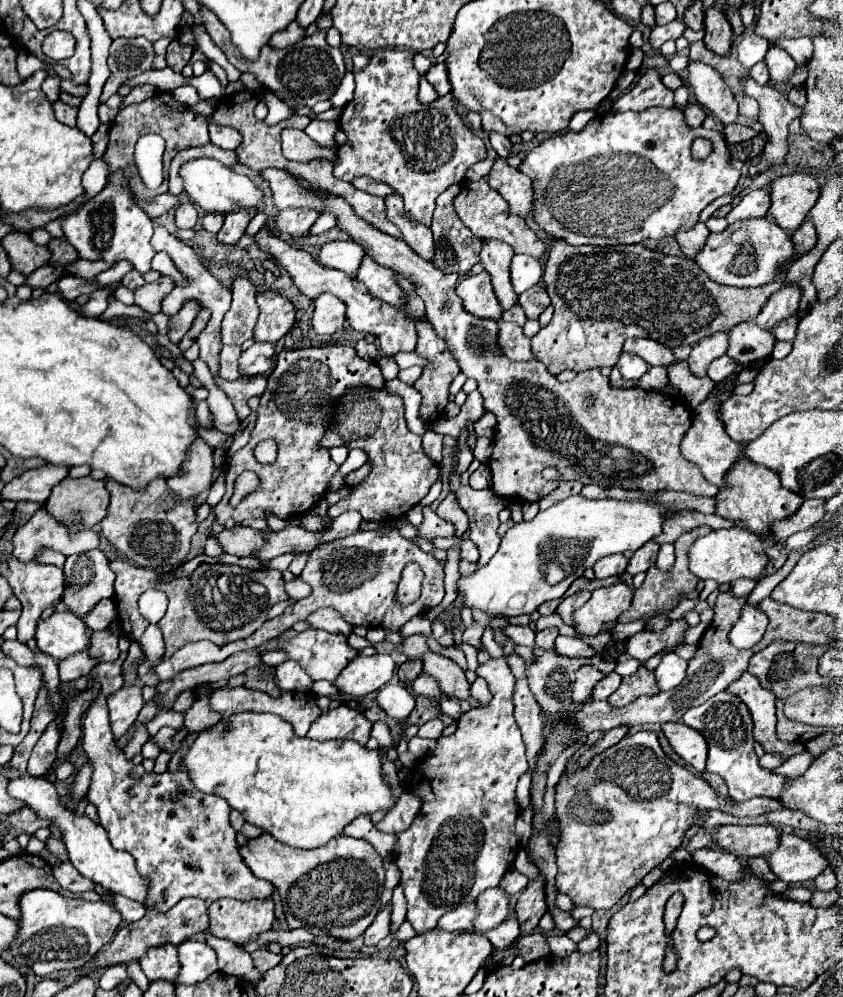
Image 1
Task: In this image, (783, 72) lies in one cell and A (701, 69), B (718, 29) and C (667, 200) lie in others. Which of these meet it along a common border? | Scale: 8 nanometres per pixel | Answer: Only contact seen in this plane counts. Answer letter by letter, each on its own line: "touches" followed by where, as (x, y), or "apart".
A: apart
B: apart
C: apart

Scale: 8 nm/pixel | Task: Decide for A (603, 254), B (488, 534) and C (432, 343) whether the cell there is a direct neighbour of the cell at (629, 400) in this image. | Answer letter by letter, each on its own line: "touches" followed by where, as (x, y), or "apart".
A: touches (547, 368)
B: touches (497, 494)
C: touches (445, 345)

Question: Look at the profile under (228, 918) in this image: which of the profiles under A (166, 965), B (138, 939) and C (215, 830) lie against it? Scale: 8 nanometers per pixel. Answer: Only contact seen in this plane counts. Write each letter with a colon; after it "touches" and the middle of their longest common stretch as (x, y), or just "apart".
A: apart
B: touches (209, 917)
C: touches (239, 900)

